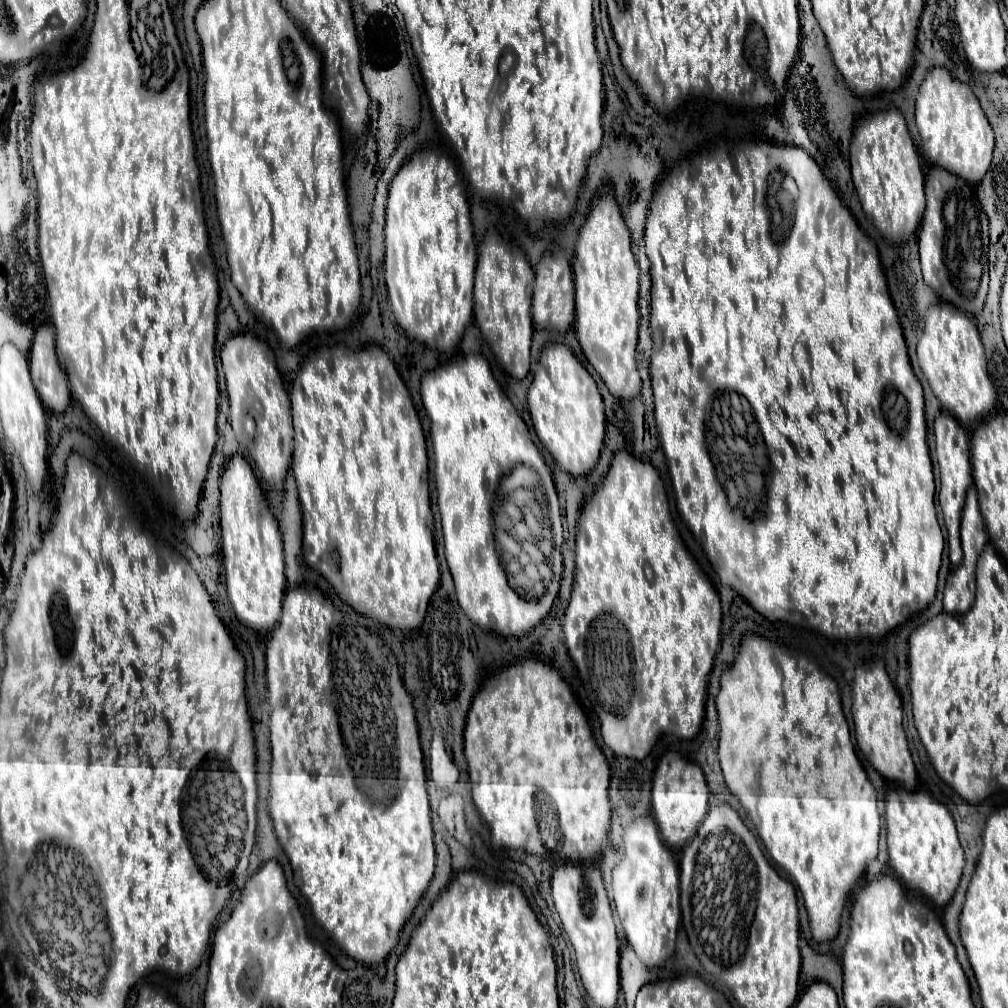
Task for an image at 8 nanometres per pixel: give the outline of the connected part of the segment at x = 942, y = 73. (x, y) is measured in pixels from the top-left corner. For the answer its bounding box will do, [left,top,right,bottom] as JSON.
[915,68,993,182]

